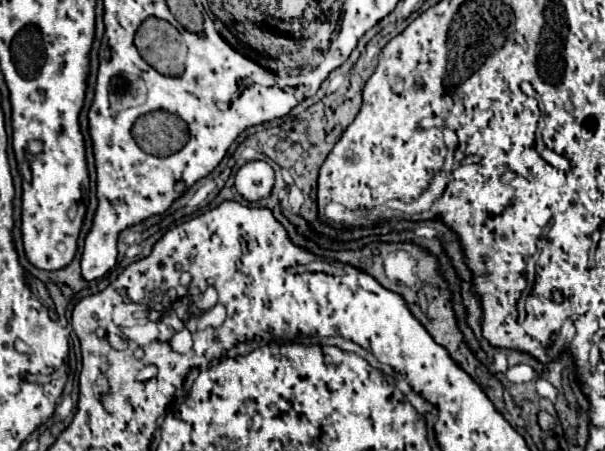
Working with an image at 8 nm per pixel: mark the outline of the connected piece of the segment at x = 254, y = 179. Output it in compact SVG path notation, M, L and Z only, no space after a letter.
M253 160L235 174L235 188L243 198L269 196L273 186L273 170L265 160Z

